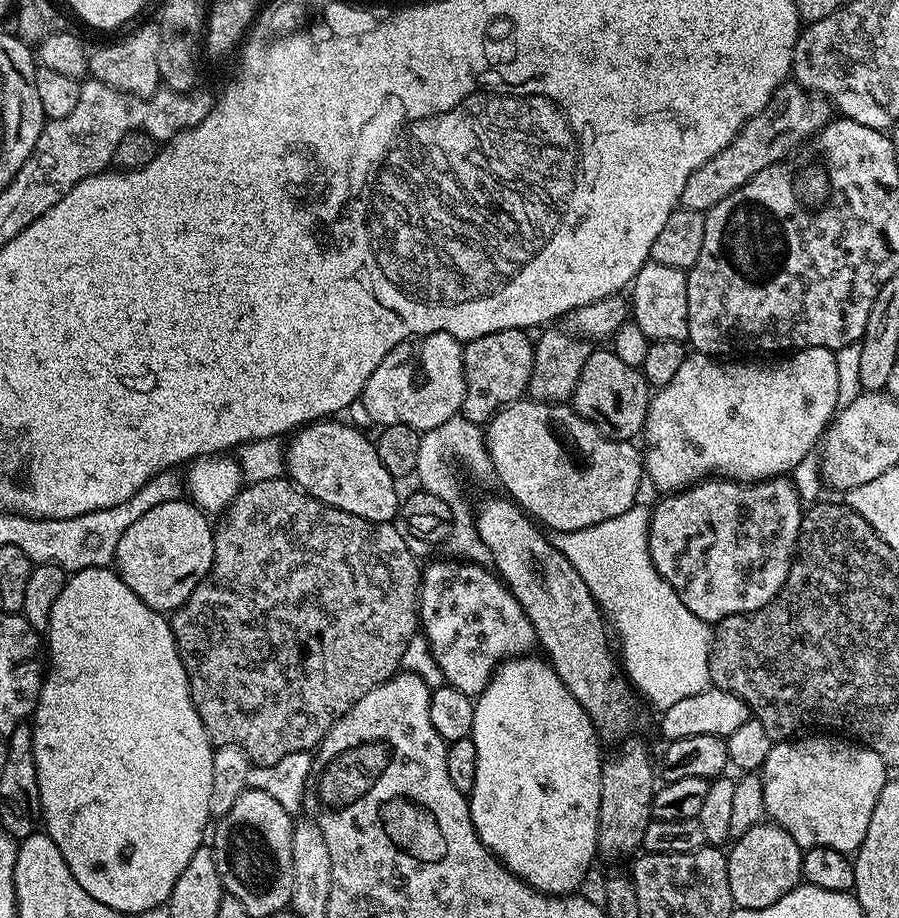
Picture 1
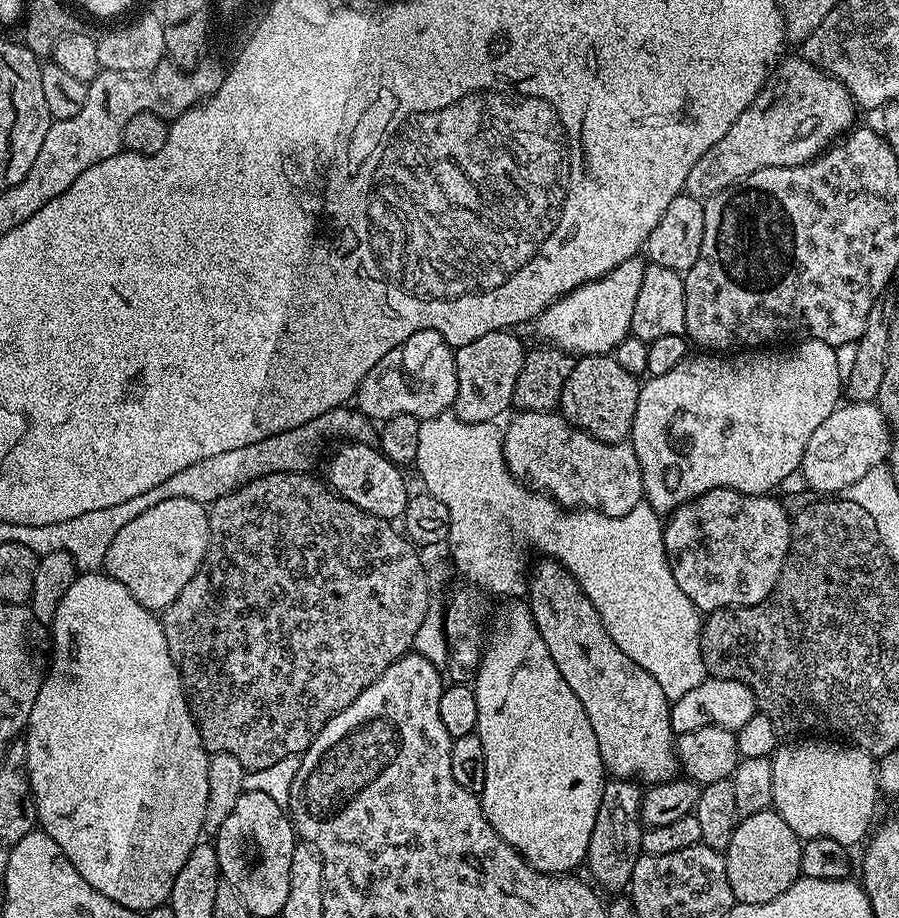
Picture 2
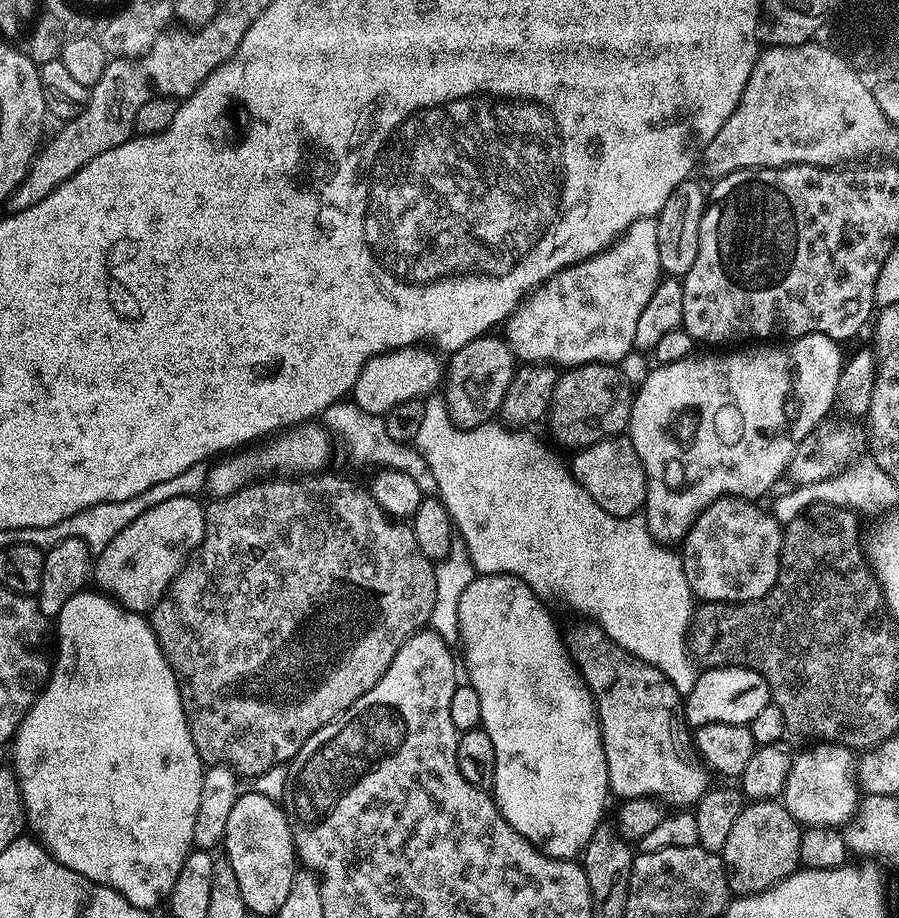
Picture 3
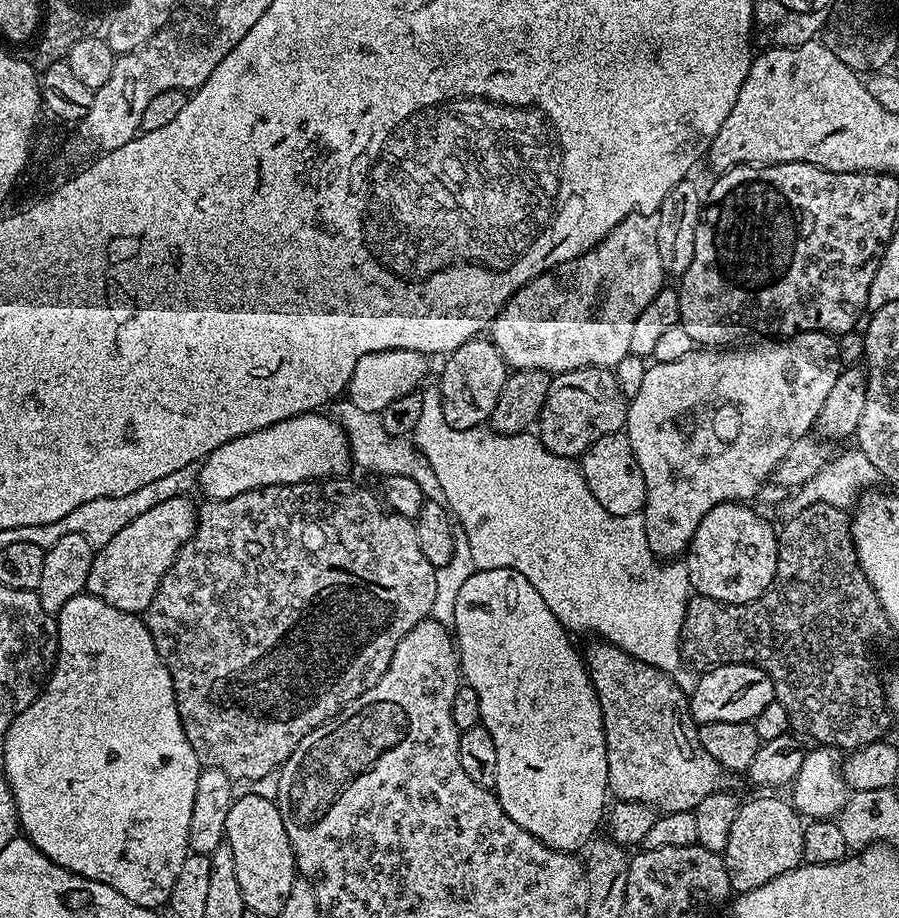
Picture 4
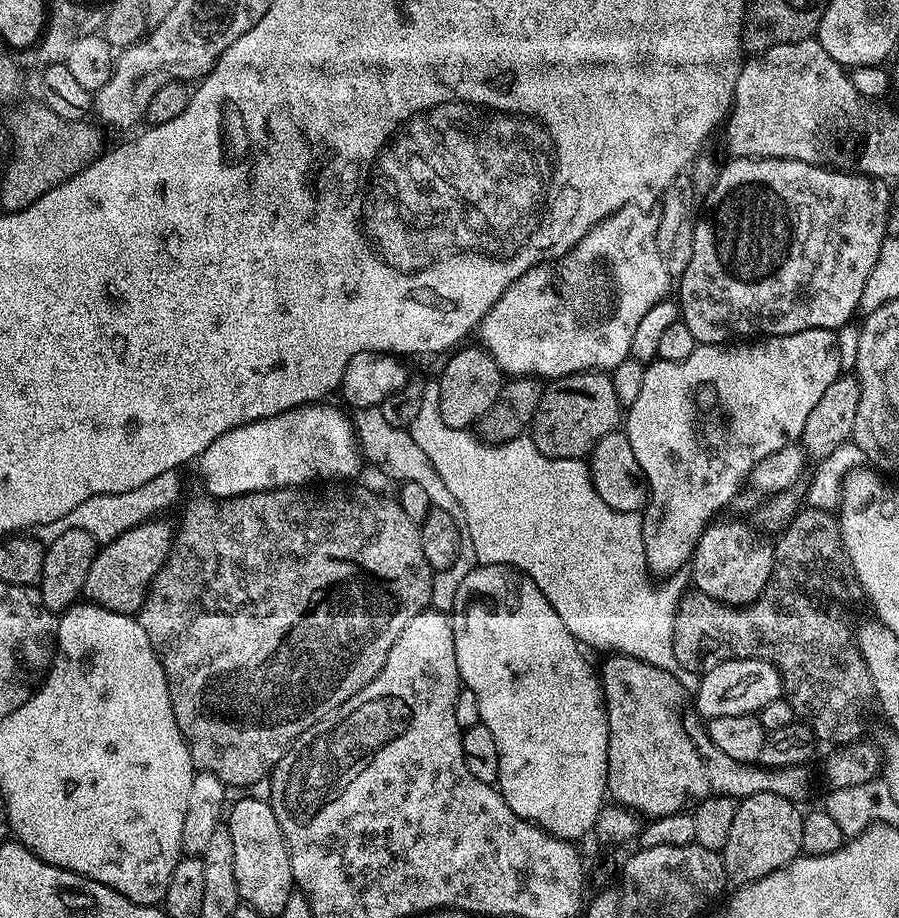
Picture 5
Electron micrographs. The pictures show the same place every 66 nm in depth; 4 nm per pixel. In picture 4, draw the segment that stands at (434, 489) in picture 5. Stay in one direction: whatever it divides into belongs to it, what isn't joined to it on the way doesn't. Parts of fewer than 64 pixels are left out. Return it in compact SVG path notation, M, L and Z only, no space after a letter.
M347 398L341 399L336 406L334 419L340 425L340 429L348 435L350 460L355 467L357 464L360 468L381 472L381 477L384 478L390 476L411 478L413 482L418 482L425 498L443 501L444 495L442 494L442 485L438 483L438 474L434 474L430 462L426 462L426 458L411 439L392 436L390 430L386 430L379 414L370 410L358 410L358 406L354 406Z

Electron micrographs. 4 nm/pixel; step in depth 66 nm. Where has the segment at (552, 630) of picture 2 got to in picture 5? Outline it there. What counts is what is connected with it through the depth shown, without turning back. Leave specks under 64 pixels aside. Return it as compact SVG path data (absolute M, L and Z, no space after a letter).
M612 654L604 665L599 665L598 675L604 690L604 705L608 719L608 790L615 803L624 805L644 818L670 816L689 807L688 799L699 802L708 796L735 796L743 798L754 794L778 794L793 802L808 792L808 768L791 764L788 768L765 768L759 763L734 762L710 742L707 727L696 711L690 694L678 682L675 672L667 672L645 660L633 656Z

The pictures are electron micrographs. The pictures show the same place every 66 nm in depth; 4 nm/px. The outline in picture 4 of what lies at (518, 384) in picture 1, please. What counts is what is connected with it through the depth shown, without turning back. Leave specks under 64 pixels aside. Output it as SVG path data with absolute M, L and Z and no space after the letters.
M473 338L447 353L444 369L440 372L440 405L446 422L452 428L466 430L487 425L492 419L494 406L506 386L510 369L491 339Z

